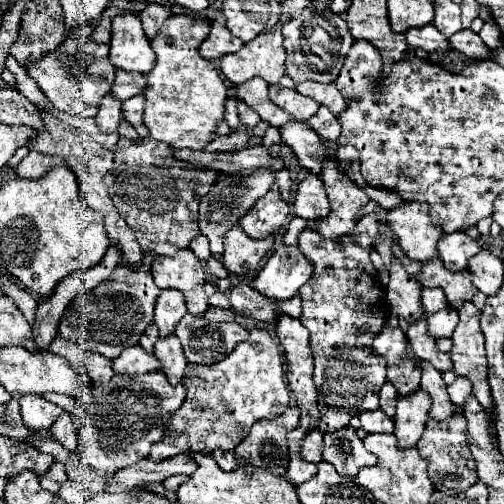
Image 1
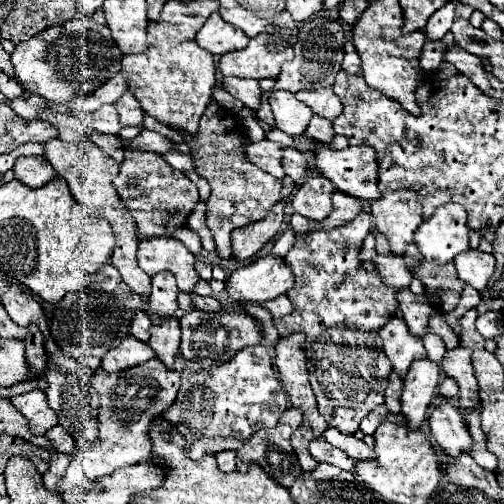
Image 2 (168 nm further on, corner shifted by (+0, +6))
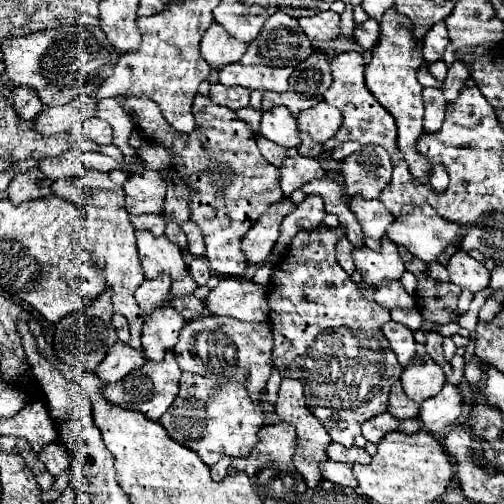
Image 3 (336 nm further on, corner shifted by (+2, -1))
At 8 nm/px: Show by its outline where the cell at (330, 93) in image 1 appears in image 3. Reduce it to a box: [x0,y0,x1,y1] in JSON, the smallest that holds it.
[298,101,342,143]

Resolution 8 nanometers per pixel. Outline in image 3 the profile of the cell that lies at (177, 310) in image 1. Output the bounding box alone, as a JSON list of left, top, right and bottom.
[134,273,170,313]

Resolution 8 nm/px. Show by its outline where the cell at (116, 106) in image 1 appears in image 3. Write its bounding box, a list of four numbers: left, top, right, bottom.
[84,117,112,145]

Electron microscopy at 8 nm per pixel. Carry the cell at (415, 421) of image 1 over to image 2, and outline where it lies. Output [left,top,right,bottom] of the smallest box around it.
[400,360,440,430]

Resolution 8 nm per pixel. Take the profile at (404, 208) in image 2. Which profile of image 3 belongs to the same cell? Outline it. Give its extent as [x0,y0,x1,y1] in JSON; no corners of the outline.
[348,195,394,249]

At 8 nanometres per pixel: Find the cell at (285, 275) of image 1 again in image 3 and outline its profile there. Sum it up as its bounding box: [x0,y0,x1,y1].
[204,279,268,323]

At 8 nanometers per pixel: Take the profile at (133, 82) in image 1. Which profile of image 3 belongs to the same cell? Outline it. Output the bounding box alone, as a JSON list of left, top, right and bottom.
[34,95,96,137]

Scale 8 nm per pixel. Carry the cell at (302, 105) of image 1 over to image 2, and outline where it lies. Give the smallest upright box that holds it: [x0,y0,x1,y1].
[268,90,314,136]

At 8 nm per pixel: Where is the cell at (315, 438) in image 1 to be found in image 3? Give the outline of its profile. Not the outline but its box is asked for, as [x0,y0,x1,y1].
[320,461,358,487]

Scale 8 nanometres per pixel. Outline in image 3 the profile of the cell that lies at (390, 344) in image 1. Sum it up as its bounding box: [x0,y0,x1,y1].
[382,321,416,367]

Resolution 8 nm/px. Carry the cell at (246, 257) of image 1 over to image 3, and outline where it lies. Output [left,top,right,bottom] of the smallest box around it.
[242,199,296,265]

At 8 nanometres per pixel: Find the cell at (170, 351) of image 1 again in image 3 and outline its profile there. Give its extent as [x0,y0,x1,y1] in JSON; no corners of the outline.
[142,303,184,361]

